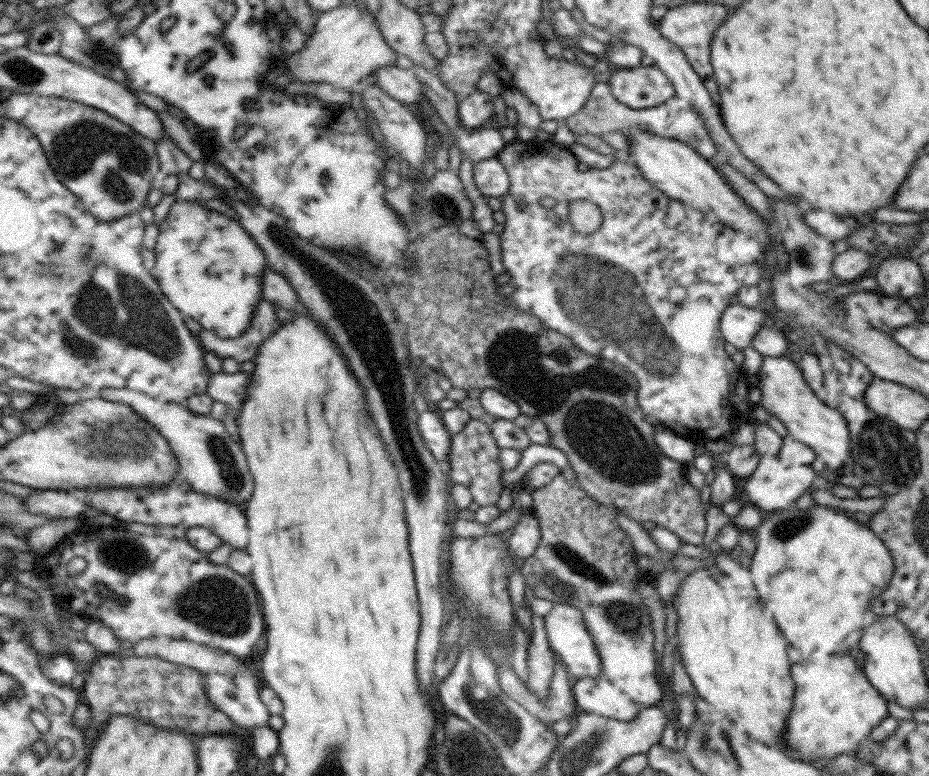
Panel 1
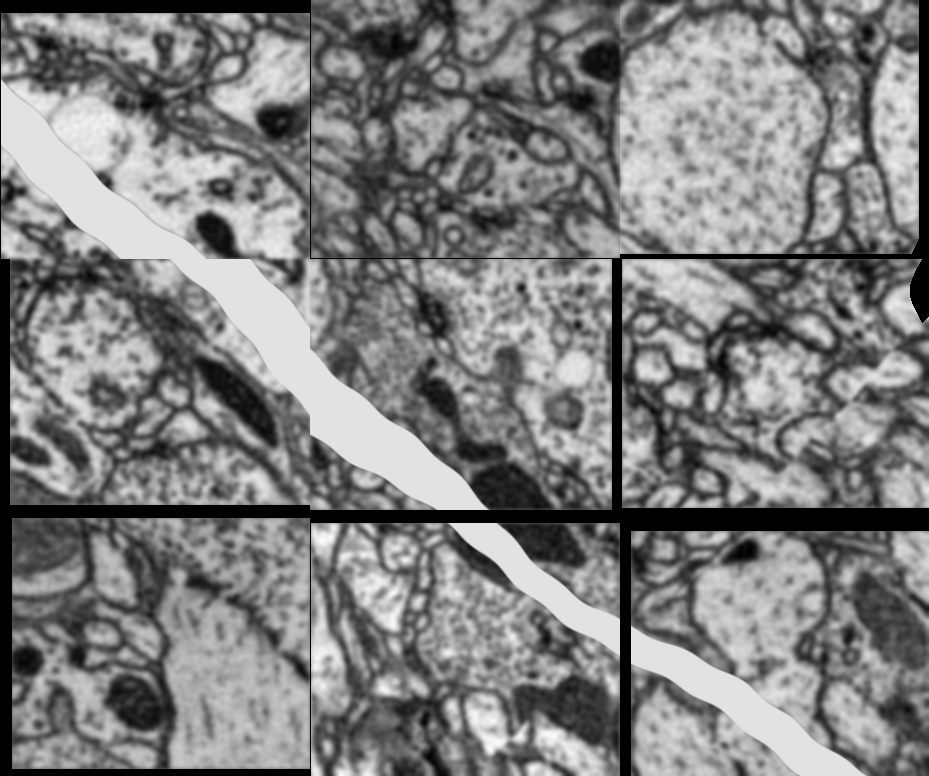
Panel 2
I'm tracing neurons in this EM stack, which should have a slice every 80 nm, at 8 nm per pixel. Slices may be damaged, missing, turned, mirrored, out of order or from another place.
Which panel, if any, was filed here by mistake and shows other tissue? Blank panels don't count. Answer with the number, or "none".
none

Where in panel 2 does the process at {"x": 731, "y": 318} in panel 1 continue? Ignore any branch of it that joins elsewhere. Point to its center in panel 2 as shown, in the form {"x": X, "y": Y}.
{"x": 650, "y": 366}

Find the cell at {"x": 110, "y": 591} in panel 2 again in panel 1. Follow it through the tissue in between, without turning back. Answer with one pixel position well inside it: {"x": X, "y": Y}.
{"x": 213, "y": 463}

